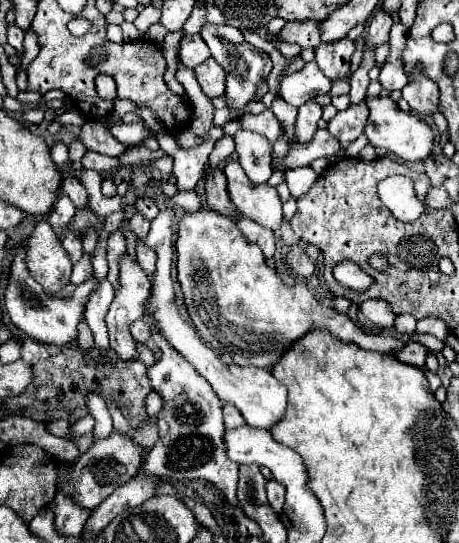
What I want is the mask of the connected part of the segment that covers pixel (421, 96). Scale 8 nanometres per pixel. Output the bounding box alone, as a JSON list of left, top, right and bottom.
[402,64,438,116]

